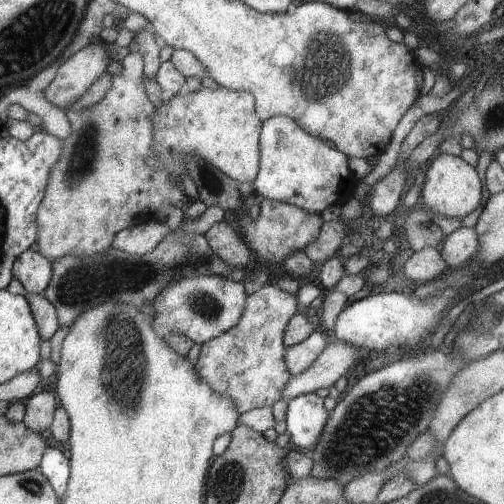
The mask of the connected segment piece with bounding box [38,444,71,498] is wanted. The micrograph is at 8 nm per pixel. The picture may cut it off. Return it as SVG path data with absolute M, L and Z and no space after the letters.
M56 444L46 450L38 468L49 478L58 496L64 498L71 470L69 459L62 453L61 446Z

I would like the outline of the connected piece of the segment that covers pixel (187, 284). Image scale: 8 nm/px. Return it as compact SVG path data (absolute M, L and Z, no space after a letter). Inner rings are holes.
M190 275L172 281L158 293L154 303L155 313L149 319L154 330L163 338L176 333L204 345L241 322L246 302L244 286L224 275Z

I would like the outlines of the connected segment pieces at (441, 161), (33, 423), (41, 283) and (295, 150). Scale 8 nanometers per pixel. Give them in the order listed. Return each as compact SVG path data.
M437 152L433 157L425 176L421 182L420 202L441 217L458 217L459 219L478 208L482 198L482 182L471 164L464 161L460 155Z
M46 390L34 392L26 400L26 414L23 421L31 431L44 432L53 424L52 418L56 414L56 396Z
M26 250L13 265L13 275L28 293L43 293L50 282L53 263L42 253Z
M273 116L262 125L262 174L253 180L259 198L288 203L305 212L321 213L331 204L344 204L360 183L349 165L349 156L330 148L326 140L306 132L293 118Z

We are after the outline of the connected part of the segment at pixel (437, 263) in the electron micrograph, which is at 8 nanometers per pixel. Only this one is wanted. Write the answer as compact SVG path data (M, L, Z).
M425 246L407 258L402 273L417 284L437 279L450 268L441 252L433 246Z

